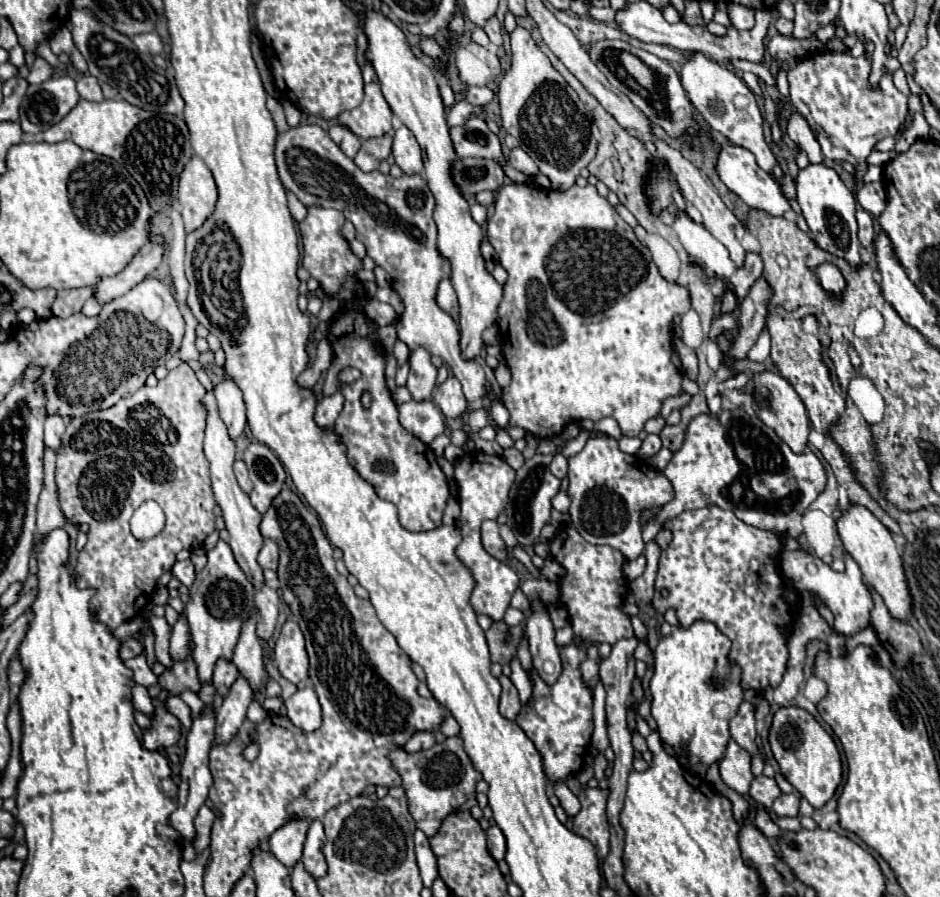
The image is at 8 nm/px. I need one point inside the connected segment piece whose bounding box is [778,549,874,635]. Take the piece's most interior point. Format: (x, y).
(846, 594)

